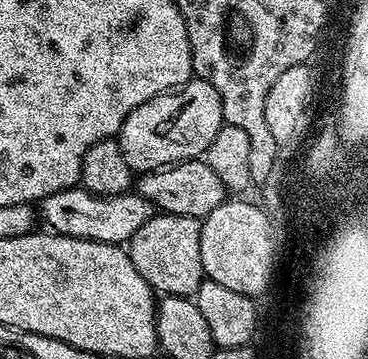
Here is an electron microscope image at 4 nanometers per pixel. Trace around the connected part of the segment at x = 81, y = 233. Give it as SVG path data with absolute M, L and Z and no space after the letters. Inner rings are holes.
M72 188L57 192L41 202L42 221L44 218L54 233L70 238L88 238L94 242L130 243L133 232L137 232L137 228L141 228L141 224L145 224L145 220L149 220L152 213L151 202L137 192L114 194L105 198L89 190Z

